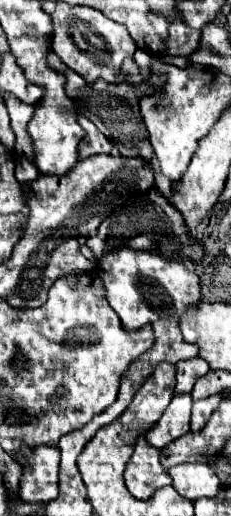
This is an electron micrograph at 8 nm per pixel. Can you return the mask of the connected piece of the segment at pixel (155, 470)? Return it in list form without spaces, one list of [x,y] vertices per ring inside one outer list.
[[[146,431],[136,439],[136,449],[128,461],[124,479],[128,491],[138,499],[150,499],[156,489],[172,483],[160,465],[160,451],[146,441]]]

